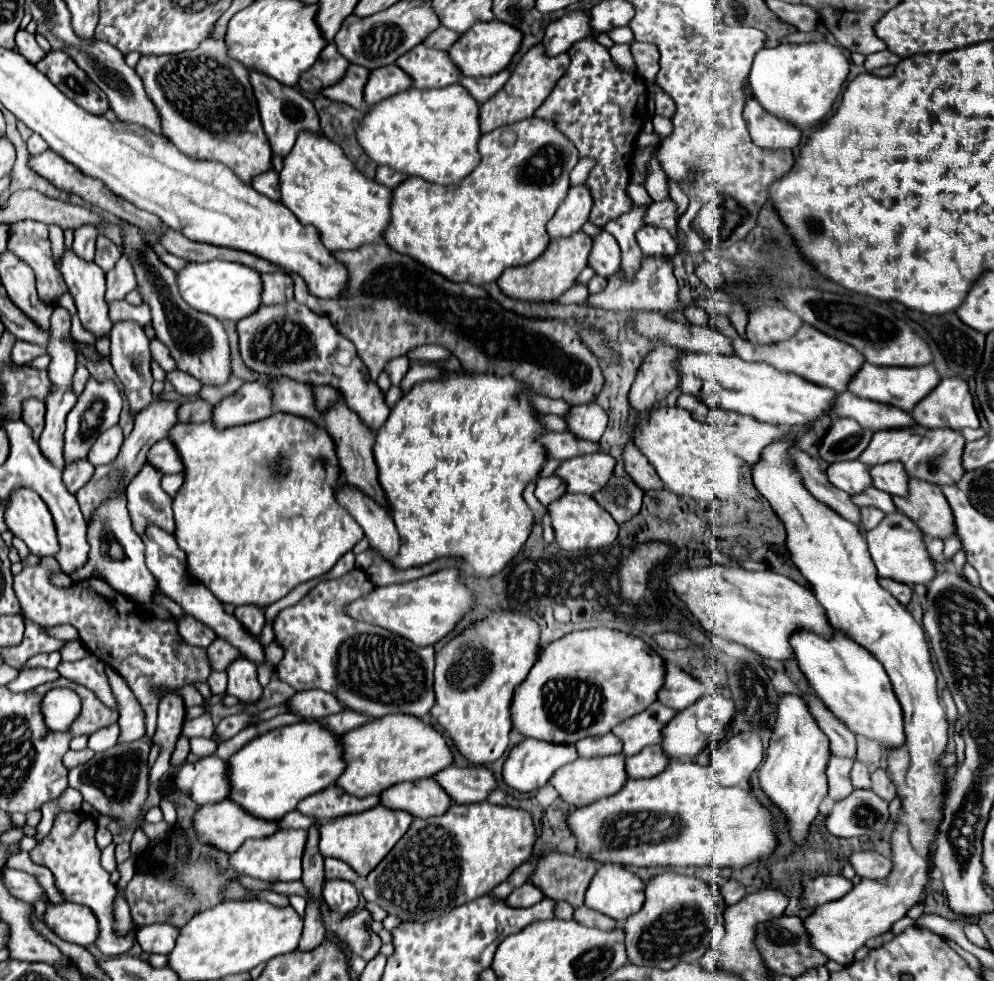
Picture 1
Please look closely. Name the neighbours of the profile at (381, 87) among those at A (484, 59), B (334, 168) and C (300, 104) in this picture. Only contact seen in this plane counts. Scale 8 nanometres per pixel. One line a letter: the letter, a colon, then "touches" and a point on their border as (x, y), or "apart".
A: apart
B: apart
C: apart

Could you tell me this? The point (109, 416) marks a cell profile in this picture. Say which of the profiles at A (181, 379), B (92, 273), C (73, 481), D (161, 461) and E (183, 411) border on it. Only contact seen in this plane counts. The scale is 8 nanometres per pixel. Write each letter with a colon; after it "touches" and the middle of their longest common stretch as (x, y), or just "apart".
A: apart
B: apart
C: touches (76, 462)
D: apart
E: apart

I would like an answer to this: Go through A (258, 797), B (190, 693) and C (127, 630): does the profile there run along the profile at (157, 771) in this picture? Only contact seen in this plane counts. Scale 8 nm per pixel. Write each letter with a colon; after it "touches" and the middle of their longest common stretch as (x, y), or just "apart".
A: apart
B: touches (179, 696)
C: touches (157, 718)

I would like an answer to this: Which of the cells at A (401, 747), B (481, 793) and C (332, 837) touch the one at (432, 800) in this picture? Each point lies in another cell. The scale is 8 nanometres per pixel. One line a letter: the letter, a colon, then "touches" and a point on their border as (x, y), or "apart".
A: touches (405, 781)
B: touches (444, 789)
C: touches (397, 808)

